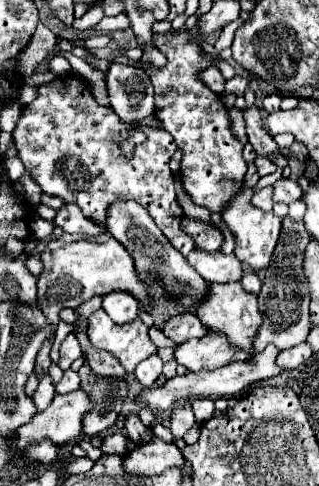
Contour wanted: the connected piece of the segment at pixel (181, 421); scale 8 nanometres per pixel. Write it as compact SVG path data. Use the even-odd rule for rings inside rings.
M185 404L185 408L179 408L179 410L171 410L171 432L175 438L183 438L183 434L195 424L195 418L193 418L193 410L189 404Z

